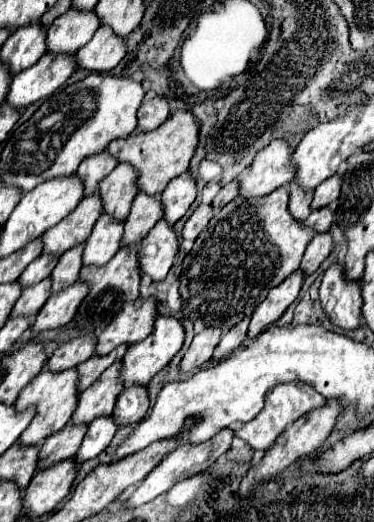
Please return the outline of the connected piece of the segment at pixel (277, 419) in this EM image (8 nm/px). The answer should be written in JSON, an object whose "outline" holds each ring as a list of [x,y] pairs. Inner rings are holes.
{"outline":[[[305,382],[287,383],[287,388],[275,388],[273,392],[269,392],[269,400],[265,400],[265,408],[251,422],[237,426],[235,436],[243,438],[255,450],[269,450],[275,444],[275,440],[285,432],[285,428],[289,428],[297,418],[325,404],[327,400],[319,392],[313,392],[313,388],[309,388]]]}

